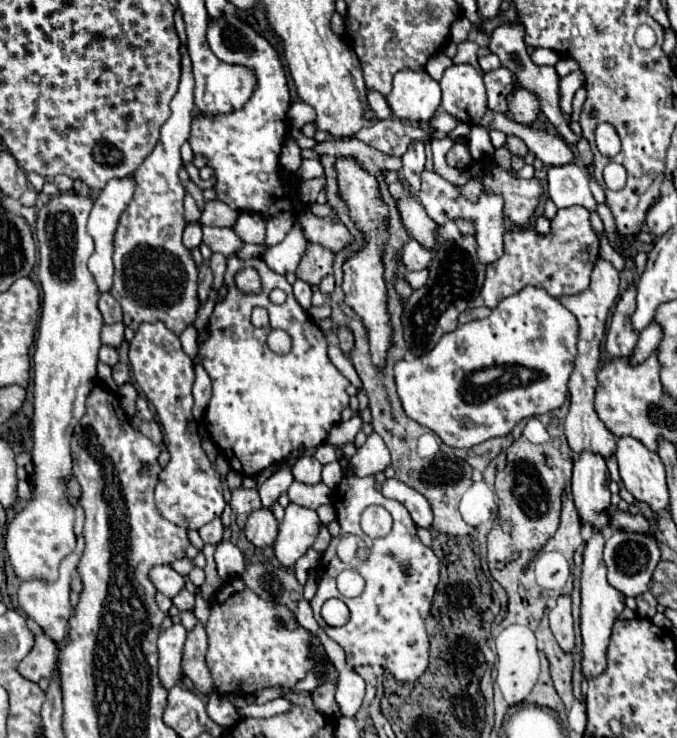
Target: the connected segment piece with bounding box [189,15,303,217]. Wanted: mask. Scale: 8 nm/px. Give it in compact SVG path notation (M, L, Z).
M221 15L209 21L207 43L215 57L229 65L249 67L257 79L257 87L251 99L237 111L221 115L193 113L189 145L195 155L203 155L207 165L213 169L217 199L227 203L239 213L259 213L263 217L273 217L277 213L289 211L299 215L303 211L297 179L283 175L279 167L279 155L285 139L289 137L287 109L291 105L287 75L281 65L277 51L267 39L263 39L255 29L235 15Z

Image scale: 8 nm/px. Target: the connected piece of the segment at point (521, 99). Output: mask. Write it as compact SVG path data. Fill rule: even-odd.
M513 89L507 101L509 101L509 113L507 113L509 119L523 123L523 125L531 125L537 119L539 101L527 89Z

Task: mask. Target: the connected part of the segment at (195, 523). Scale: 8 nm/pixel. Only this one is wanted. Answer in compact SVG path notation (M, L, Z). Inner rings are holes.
M161 321L141 323L129 343L129 363L137 387L145 393L147 401L155 407L163 431L167 435L167 449L171 453L169 465L161 471L155 489L155 505L169 519L185 529L201 529L225 509L221 481L209 463L197 433L197 421L191 415L193 407L193 361L181 349L179 337L169 331Z

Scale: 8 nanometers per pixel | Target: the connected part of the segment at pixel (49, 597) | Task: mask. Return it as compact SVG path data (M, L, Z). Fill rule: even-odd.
M79 535L77 537L77 545L73 549L73 557L65 557L63 563L61 563L61 567L59 567L57 581L53 581L53 583L41 583L39 579L35 579L35 581L29 581L29 583L21 583L21 587L19 587L19 607L55 643L61 643L65 639L65 633L67 633L67 621L69 621L71 611L73 611L73 607L69 603L69 591L71 591L69 583L71 583L71 575L75 573L75 567L77 567L77 563L81 559L83 547L85 547L85 541L83 541L83 535Z

